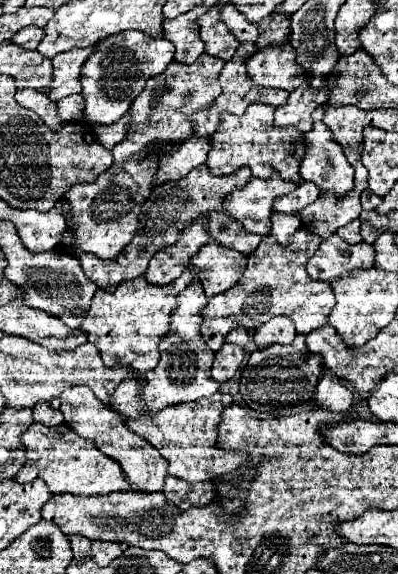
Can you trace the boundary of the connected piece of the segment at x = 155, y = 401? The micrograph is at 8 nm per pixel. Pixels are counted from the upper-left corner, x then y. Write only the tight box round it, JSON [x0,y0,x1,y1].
[110,285,220,419]

